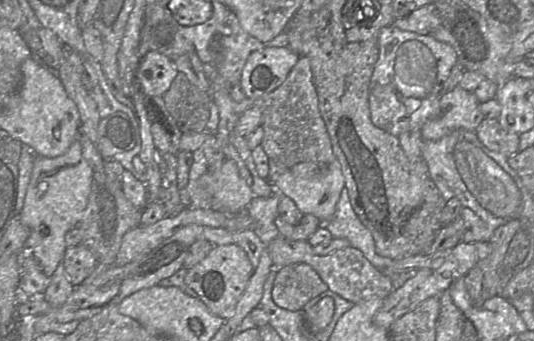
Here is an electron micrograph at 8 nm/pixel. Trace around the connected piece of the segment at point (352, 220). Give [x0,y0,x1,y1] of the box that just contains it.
[322,187,392,271]

